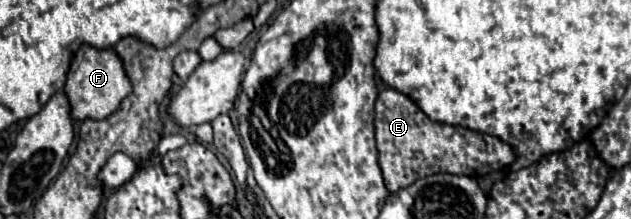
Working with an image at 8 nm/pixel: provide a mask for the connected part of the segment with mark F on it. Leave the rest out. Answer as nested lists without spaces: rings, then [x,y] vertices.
[[[83,44],[71,60],[63,92],[69,98],[73,120],[103,120],[111,112],[115,112],[121,100],[131,92],[131,82],[123,70],[119,56],[113,50],[97,50],[89,44]]]

